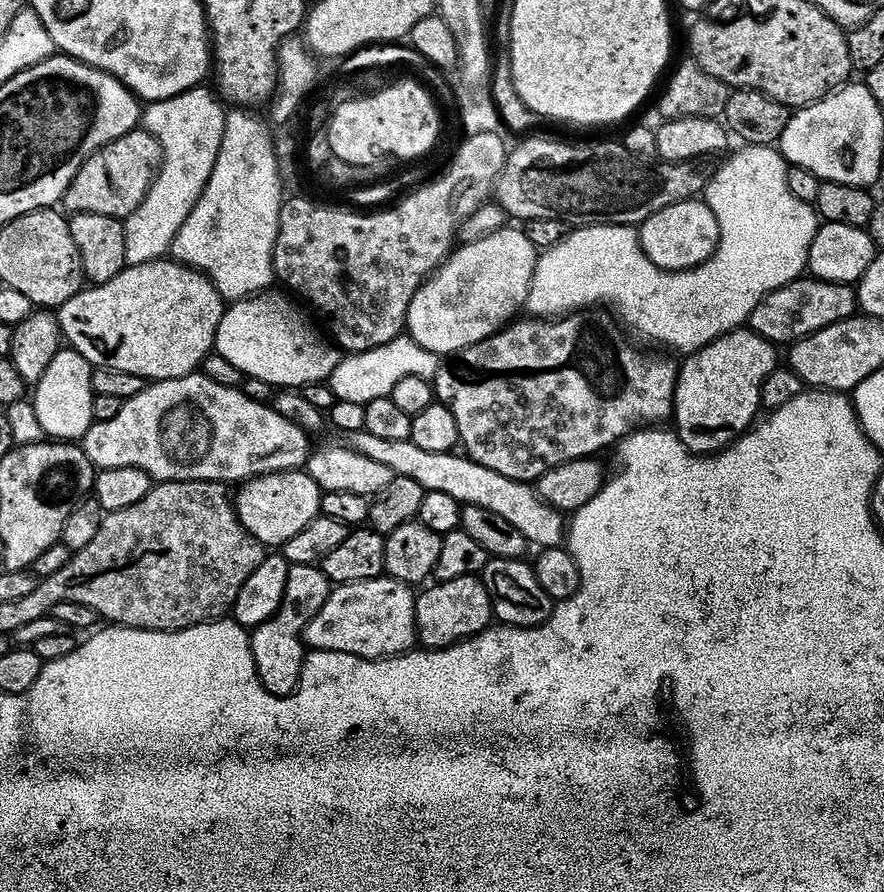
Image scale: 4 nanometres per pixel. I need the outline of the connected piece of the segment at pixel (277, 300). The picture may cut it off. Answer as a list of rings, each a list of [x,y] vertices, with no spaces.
[[[272,291],[233,300],[225,307],[218,322],[214,350],[222,354],[230,366],[238,366],[244,376],[262,378],[273,386],[303,386],[327,381],[334,366],[338,366],[341,349],[304,317],[301,305],[291,295]]]

